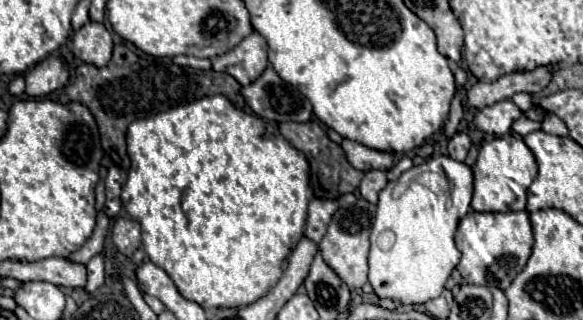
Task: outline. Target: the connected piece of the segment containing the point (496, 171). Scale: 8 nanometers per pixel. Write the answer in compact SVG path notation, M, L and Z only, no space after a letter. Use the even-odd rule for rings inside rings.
M511 134L494 137L492 140L484 141L479 148L479 157L473 167L475 173L475 193L471 201L473 211L523 211L527 203L527 189L537 177L537 161L529 147L523 143L523 139L515 139Z

